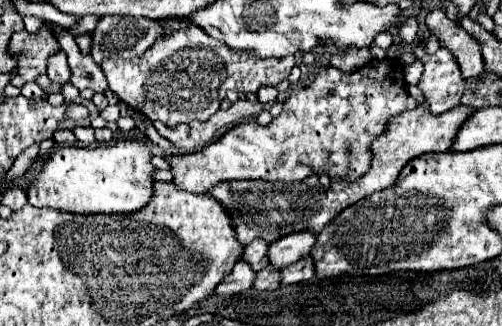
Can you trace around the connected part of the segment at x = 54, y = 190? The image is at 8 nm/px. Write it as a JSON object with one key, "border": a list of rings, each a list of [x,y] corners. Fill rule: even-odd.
{"border":[[[117,142],[113,146],[101,148],[77,148],[77,146],[59,146],[35,174],[35,178],[25,188],[27,200],[37,208],[57,208],[75,214],[113,214],[113,212],[135,212],[141,210],[153,196],[153,180],[151,180],[153,164],[151,152],[141,142]]]}

